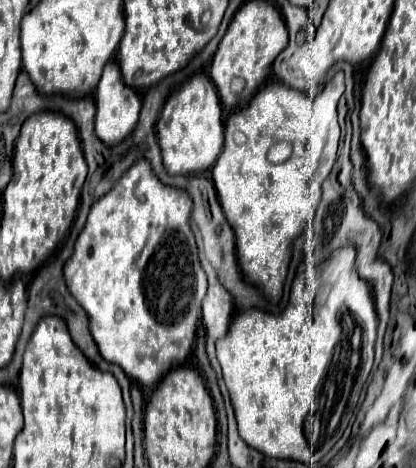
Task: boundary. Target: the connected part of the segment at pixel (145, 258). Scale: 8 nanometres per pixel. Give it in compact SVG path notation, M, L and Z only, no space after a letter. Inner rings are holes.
M138 161L108 195L92 205L86 227L76 241L74 255L64 267L66 285L90 319L90 335L100 355L110 363L118 363L128 377L146 387L154 387L170 369L180 367L196 337L208 283L190 229L190 209L192 201L184 191L160 183L150 163Z

